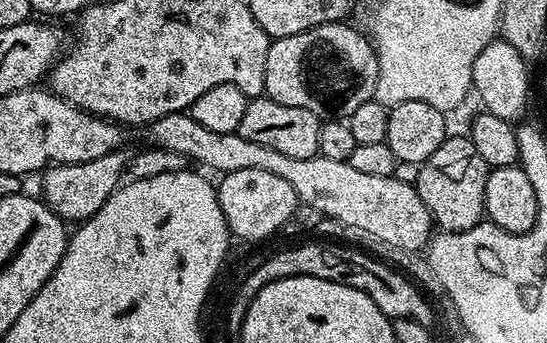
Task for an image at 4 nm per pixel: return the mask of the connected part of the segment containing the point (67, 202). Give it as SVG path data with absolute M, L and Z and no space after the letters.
M120 148L89 163L50 165L42 175L44 203L67 222L88 220L104 206L111 193L120 187L129 157L128 153L124 152L125 150Z

